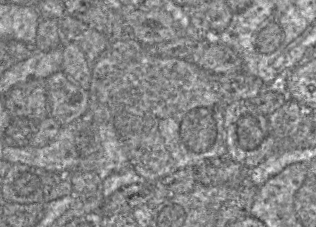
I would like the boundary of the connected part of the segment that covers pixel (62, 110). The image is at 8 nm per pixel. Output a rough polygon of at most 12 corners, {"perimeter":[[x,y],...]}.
{"perimeter":[[62,71],[47,79],[49,116],[61,126],[86,116],[89,91]]}

